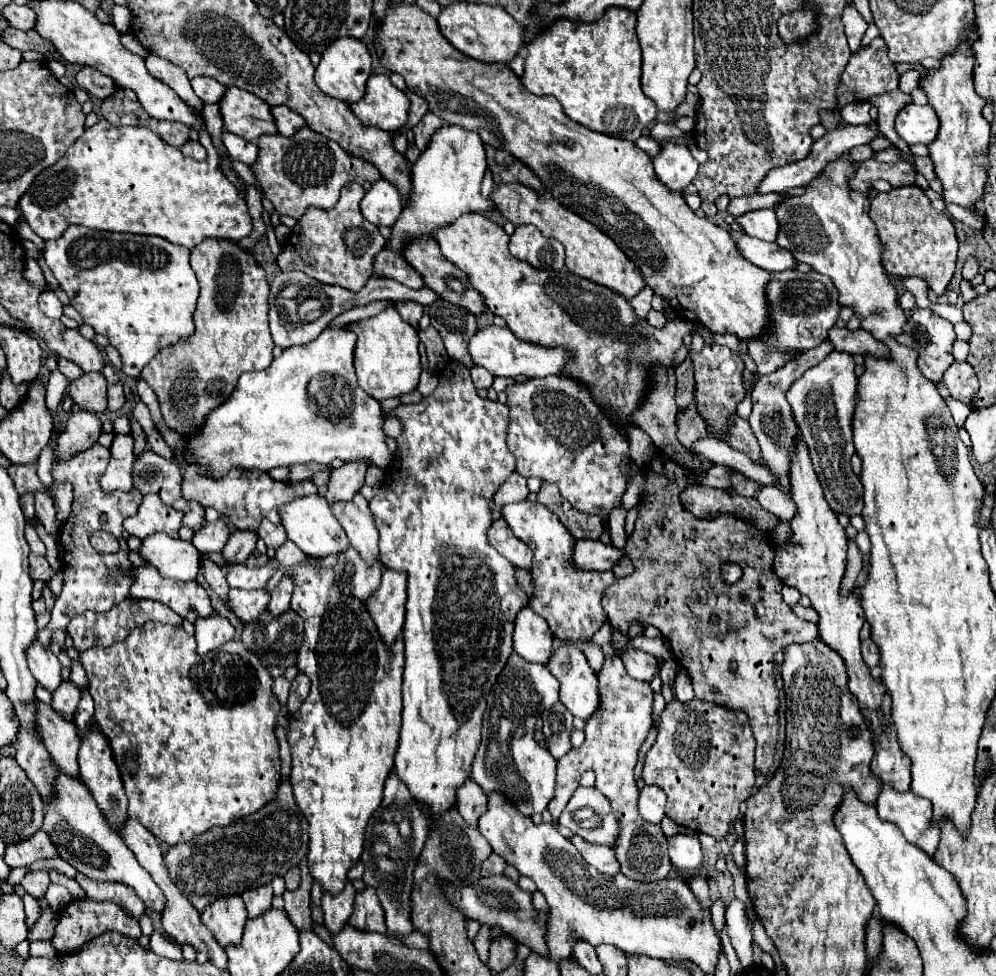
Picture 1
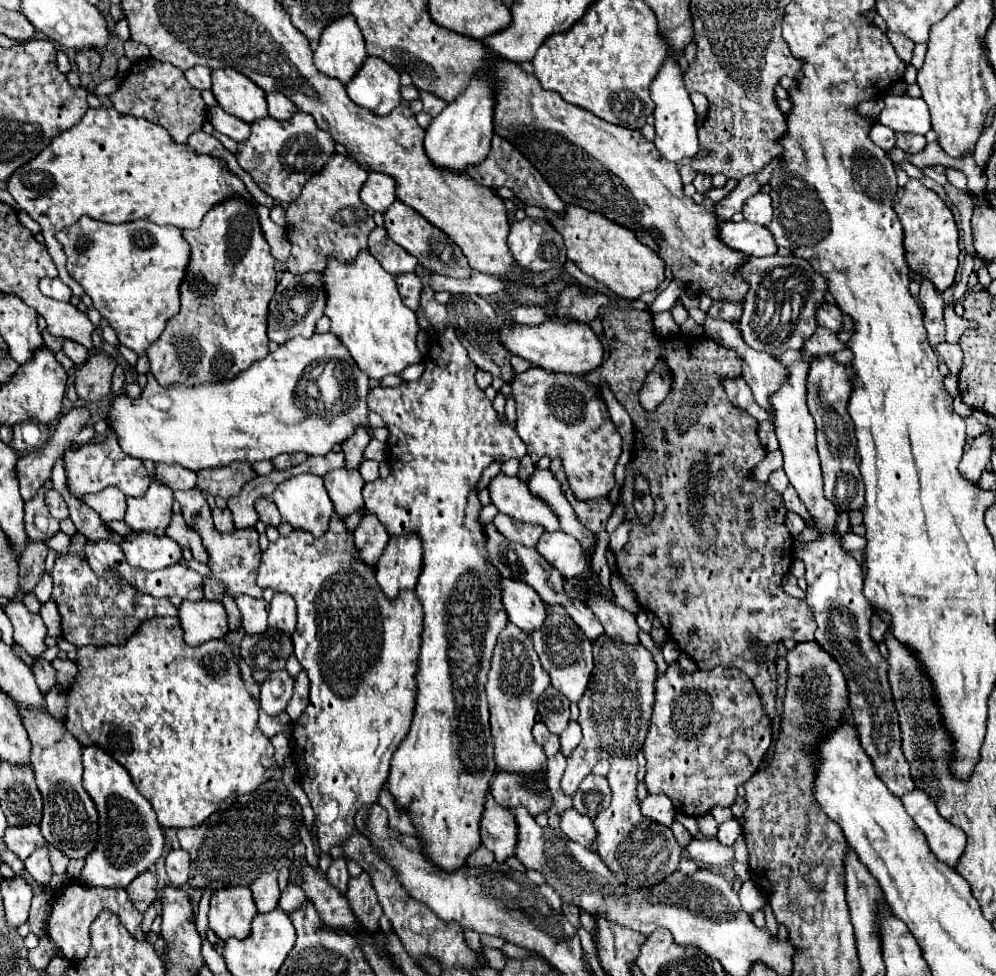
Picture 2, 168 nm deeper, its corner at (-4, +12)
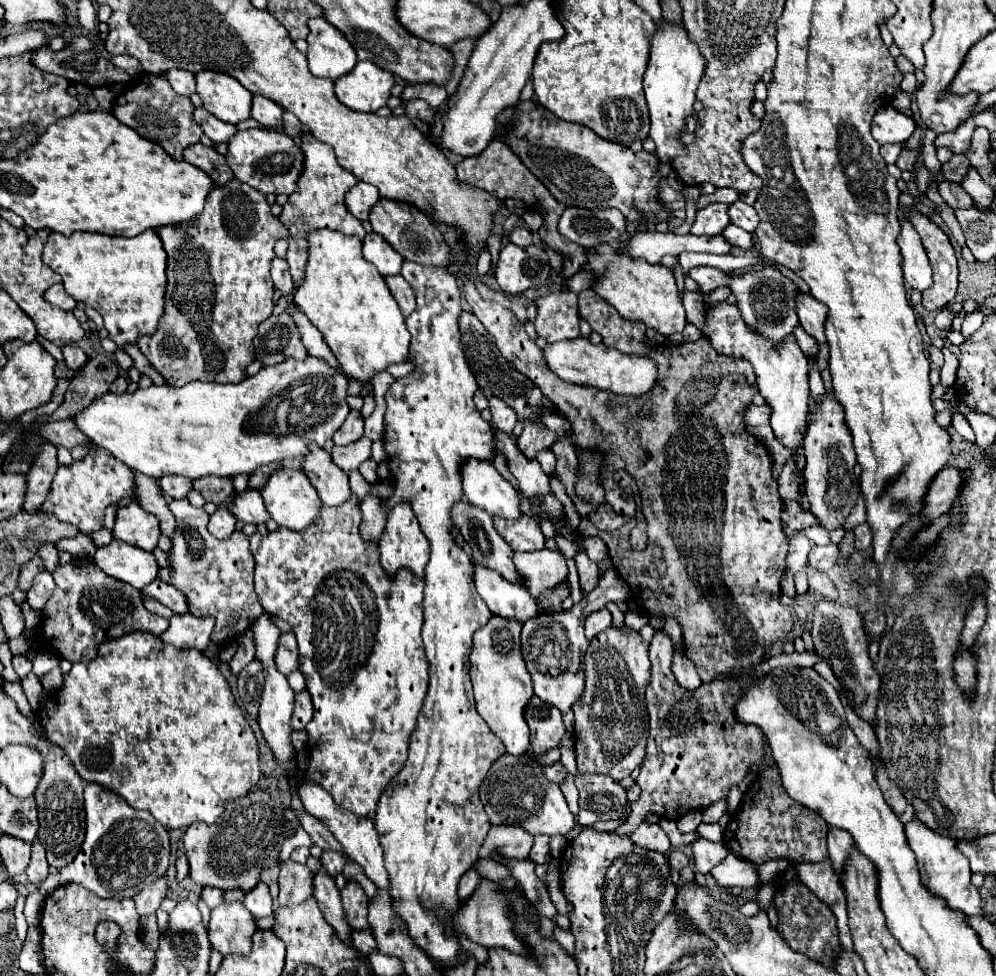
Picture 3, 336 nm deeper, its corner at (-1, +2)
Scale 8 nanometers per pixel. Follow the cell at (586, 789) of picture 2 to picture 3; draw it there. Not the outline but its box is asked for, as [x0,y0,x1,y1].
[575,773,627,825]

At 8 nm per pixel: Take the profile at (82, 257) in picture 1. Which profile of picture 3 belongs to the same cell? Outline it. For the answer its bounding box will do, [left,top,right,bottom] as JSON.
[43,229,167,347]

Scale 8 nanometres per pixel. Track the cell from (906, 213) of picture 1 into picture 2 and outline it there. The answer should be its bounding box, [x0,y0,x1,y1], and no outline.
[892,179,958,291]

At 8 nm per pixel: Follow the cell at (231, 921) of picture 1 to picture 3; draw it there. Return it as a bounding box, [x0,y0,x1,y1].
[209,903,255,955]

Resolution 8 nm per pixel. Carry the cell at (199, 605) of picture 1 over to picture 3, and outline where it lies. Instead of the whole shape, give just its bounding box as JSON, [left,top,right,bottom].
[143,579,187,615]

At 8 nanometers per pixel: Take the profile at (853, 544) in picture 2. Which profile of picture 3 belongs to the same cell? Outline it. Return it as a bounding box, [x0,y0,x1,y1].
[809,545,839,571]

